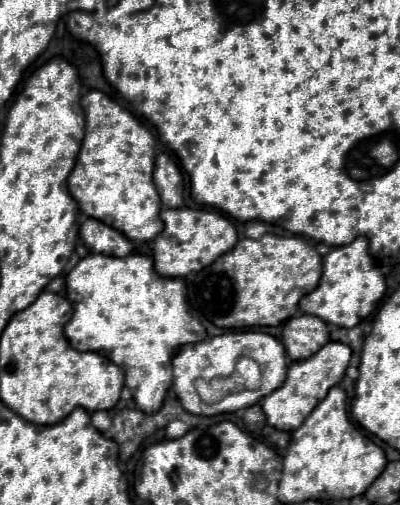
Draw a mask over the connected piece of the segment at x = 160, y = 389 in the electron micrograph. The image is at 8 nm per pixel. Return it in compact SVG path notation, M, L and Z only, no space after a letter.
M89 254L67 274L67 298L73 304L73 316L65 326L65 336L75 350L91 350L115 362L125 372L125 386L133 392L135 404L141 412L155 414L173 382L171 358L183 344L201 342L207 334L195 312L191 312L185 300L183 278L163 278L155 272L153 260L143 254L131 254L125 258Z

